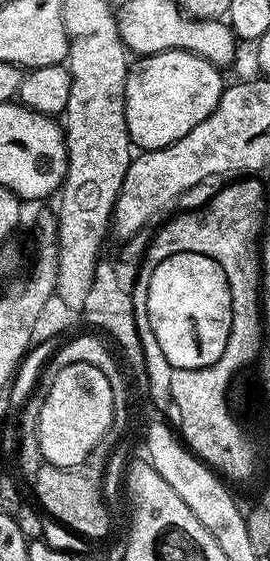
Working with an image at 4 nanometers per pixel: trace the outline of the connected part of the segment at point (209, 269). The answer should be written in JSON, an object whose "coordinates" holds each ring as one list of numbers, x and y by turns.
{"coordinates":[[188,252,158,259,155,271,153,288,149,288,149,312,165,354,187,362,191,368,217,360,217,352,225,348,229,307,233,303,227,274,223,274,219,262,207,258,207,254]]}

